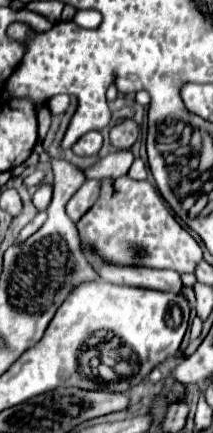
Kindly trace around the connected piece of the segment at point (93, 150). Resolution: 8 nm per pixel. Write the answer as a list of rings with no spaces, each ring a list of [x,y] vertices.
[[[88,131],[72,145],[72,151],[76,155],[98,155],[100,147],[102,147],[102,135],[98,131]]]

